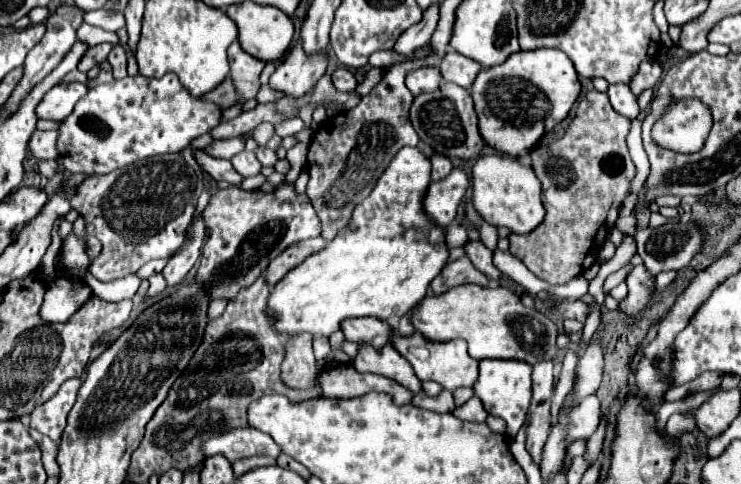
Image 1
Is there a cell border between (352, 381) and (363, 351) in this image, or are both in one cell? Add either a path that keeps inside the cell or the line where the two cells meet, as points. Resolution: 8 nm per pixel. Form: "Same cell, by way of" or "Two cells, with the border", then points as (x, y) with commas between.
Two cells, with the border (351, 365), (358, 372), (385, 376), (416, 393)

